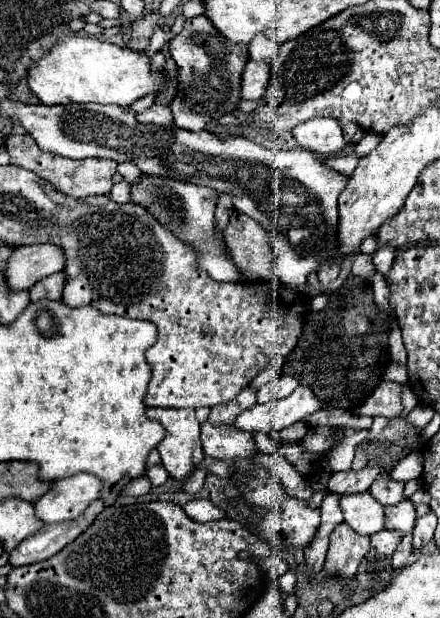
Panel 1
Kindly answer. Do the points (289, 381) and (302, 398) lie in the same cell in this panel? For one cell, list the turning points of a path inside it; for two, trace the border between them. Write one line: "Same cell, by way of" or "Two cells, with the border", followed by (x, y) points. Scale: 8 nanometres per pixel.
Two cells, with the border (256, 402), (260, 404), (265, 404), (268, 402), (275, 402), (284, 399), (286, 398), (286, 396), (293, 394), (294, 390), (297, 390), (299, 385)

